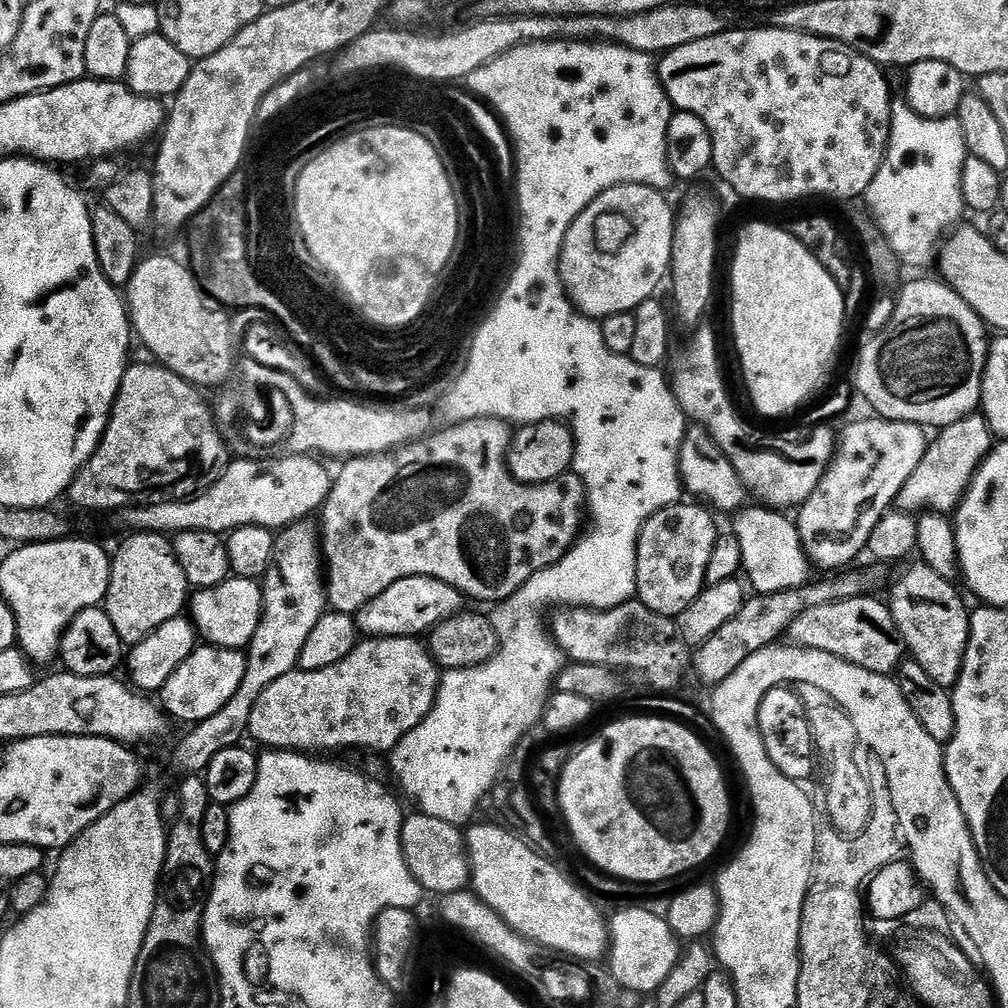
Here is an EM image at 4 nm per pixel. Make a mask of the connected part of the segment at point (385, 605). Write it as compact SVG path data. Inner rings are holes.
M411 576L394 582L390 590L382 590L378 598L366 602L366 606L362 606L360 611L355 613L356 626L368 638L378 636L420 638L435 629L439 623L461 613L465 607L463 604L466 604L466 598L448 583L429 576Z

